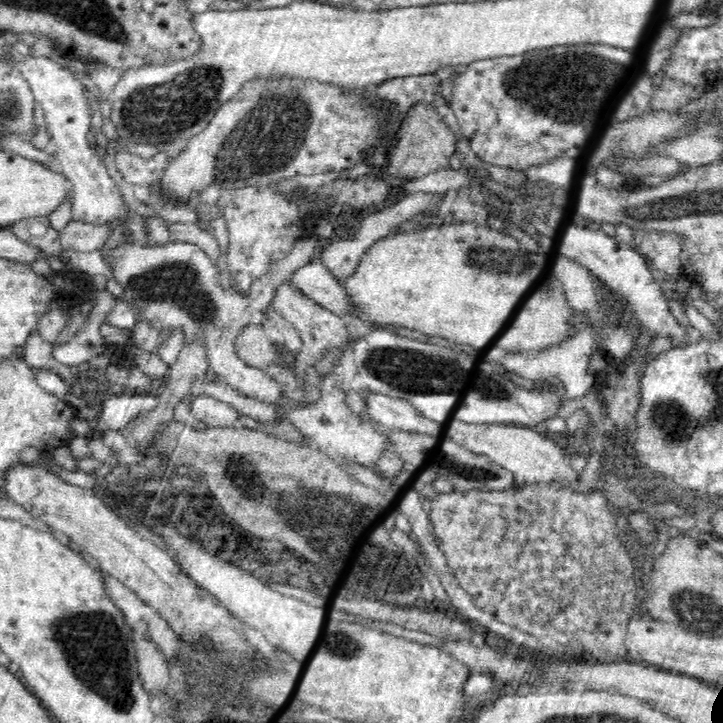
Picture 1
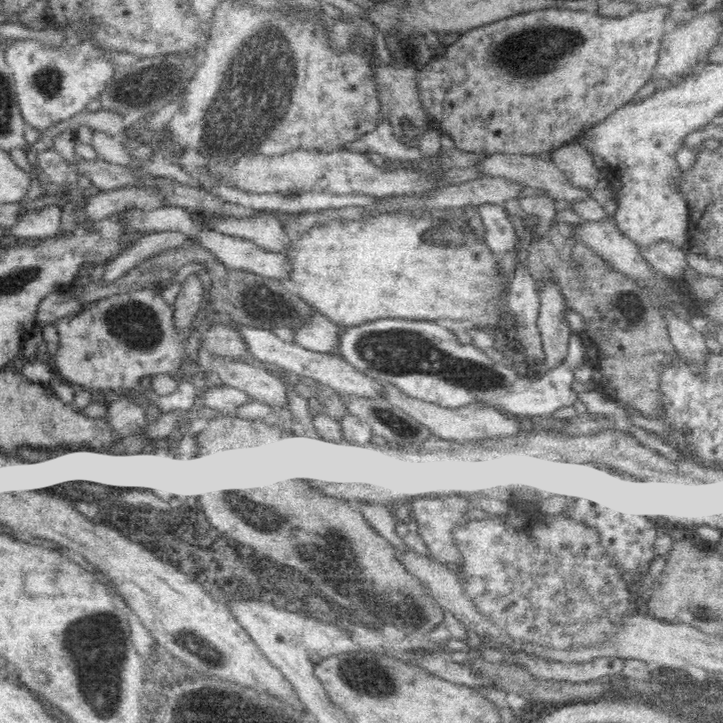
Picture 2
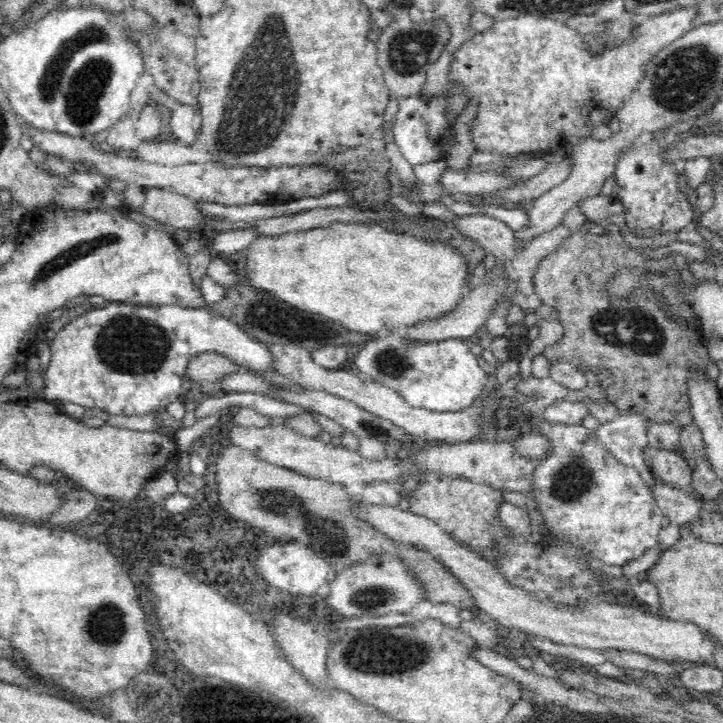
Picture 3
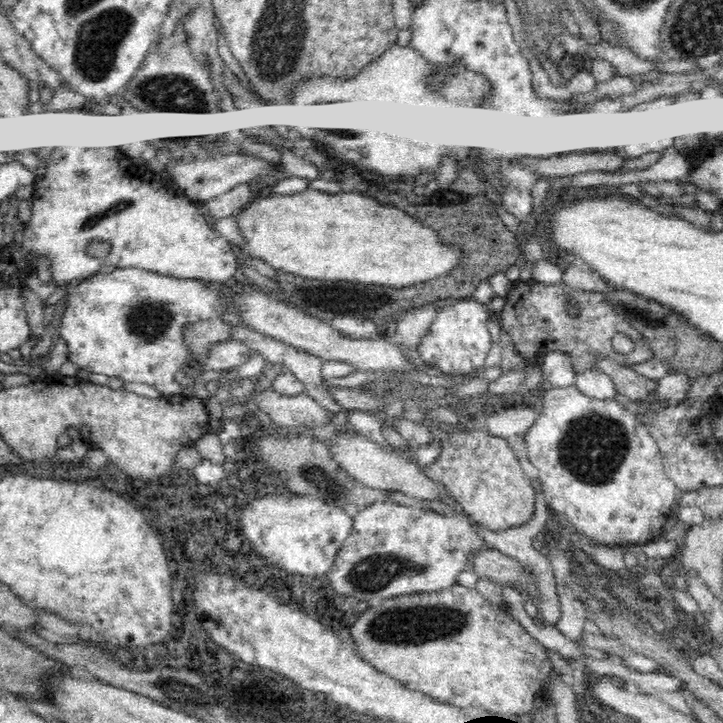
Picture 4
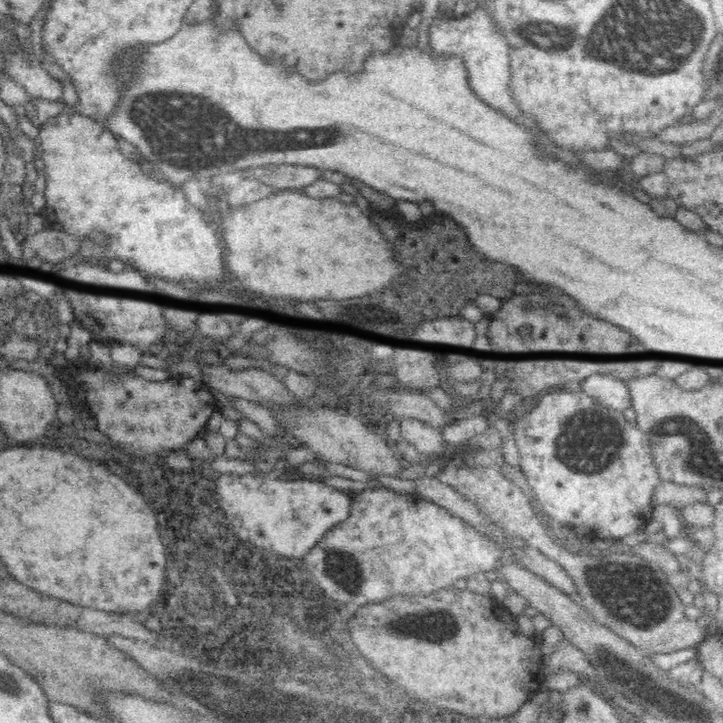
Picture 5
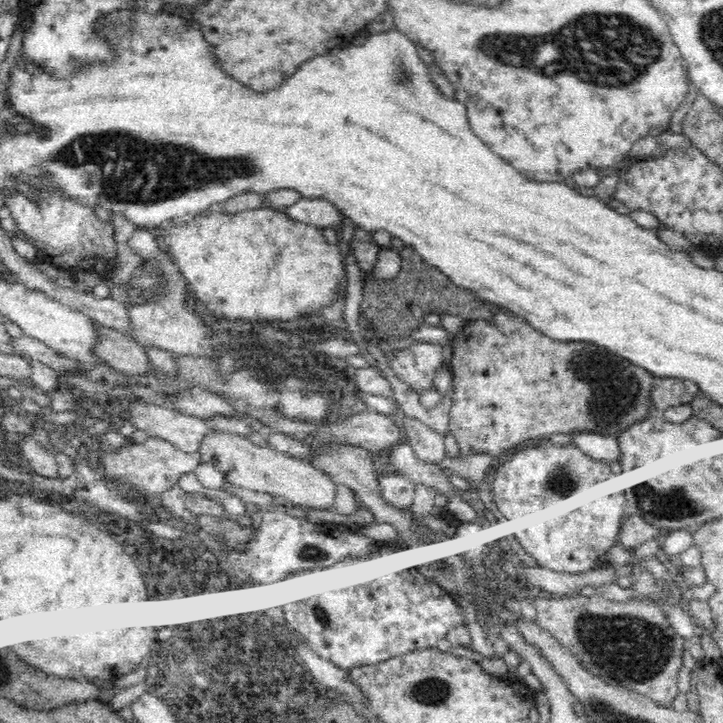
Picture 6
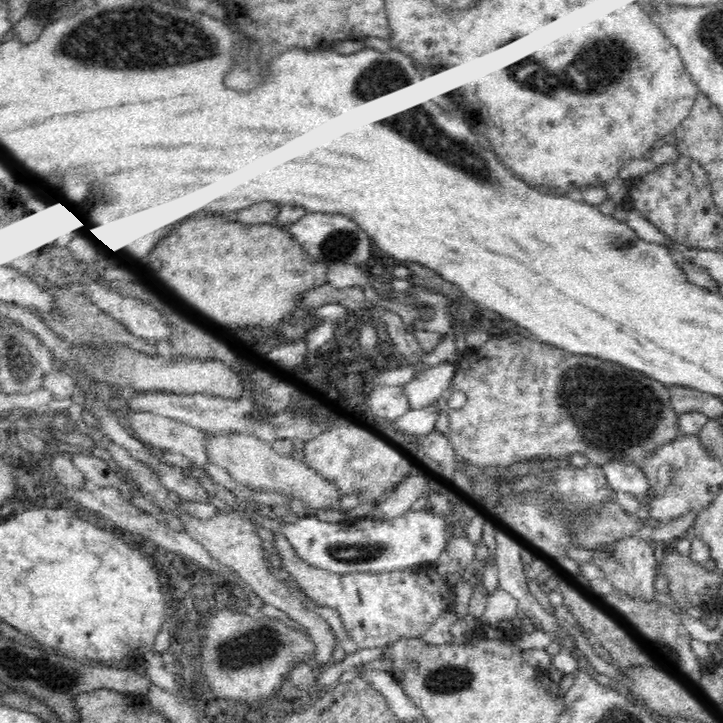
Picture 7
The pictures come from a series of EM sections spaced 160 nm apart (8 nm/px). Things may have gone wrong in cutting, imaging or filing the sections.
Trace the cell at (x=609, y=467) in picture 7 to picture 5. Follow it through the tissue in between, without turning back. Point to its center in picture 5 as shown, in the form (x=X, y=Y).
(x=608, y=390)

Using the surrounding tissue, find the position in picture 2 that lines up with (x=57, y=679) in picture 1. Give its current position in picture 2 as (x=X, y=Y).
(x=47, y=687)

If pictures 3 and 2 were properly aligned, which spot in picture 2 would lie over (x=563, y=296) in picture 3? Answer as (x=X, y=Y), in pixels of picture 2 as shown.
(x=563, y=284)

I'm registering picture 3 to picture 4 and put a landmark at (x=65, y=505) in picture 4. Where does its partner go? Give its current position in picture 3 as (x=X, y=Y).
(x=48, y=539)

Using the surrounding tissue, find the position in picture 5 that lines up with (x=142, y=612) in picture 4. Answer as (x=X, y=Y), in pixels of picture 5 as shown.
(x=128, y=592)

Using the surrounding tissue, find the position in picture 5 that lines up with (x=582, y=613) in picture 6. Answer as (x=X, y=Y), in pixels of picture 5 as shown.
(x=596, y=564)

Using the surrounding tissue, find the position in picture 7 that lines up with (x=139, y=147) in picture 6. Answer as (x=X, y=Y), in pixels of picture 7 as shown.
(x=122, y=165)

